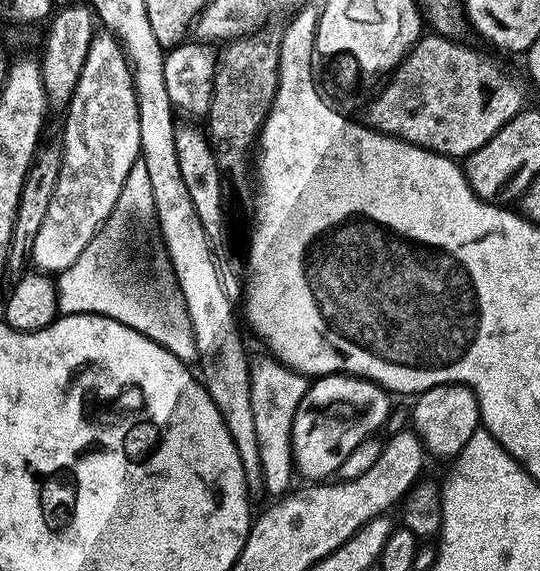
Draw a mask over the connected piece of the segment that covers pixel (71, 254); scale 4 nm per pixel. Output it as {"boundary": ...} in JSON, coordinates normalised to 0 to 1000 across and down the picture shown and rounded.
{"boundary":[[[193,54],[178,63],[167,82],[167,96],[159,103],[159,117],[152,124],[152,138],[133,170],[133,180],[124,193],[126,228],[115,240],[119,284],[115,285],[113,312],[107,313],[106,331],[93,349],[91,370],[83,391],[70,408],[57,447],[57,462],[83,482],[120,478],[167,433],[180,408],[200,392],[215,359],[222,352],[226,335],[241,313],[241,299],[261,280],[263,270],[263,215],[256,194],[256,166],[252,147],[244,137],[244,123],[230,84],[206,56]]]}

